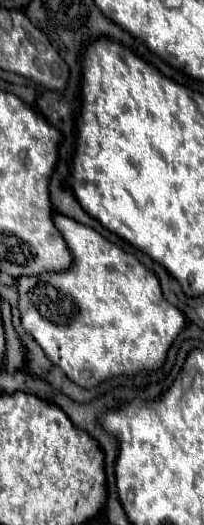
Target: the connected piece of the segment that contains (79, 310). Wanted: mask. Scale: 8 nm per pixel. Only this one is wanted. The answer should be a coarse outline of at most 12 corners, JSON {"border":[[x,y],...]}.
{"border":[[53,216],[61,274],[21,322],[81,388],[159,370],[185,326],[157,276]]}

